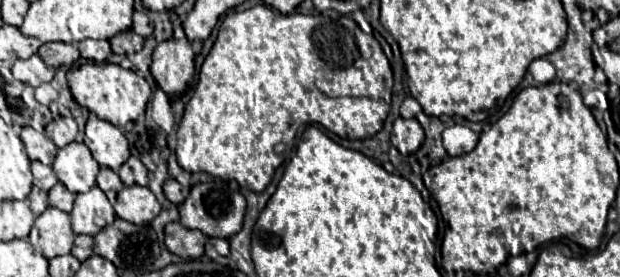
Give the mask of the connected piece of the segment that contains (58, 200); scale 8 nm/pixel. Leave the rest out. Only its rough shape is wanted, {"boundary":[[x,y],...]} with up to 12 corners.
{"boundary":[[57,183],[49,191],[49,205],[71,213],[75,193]]}

